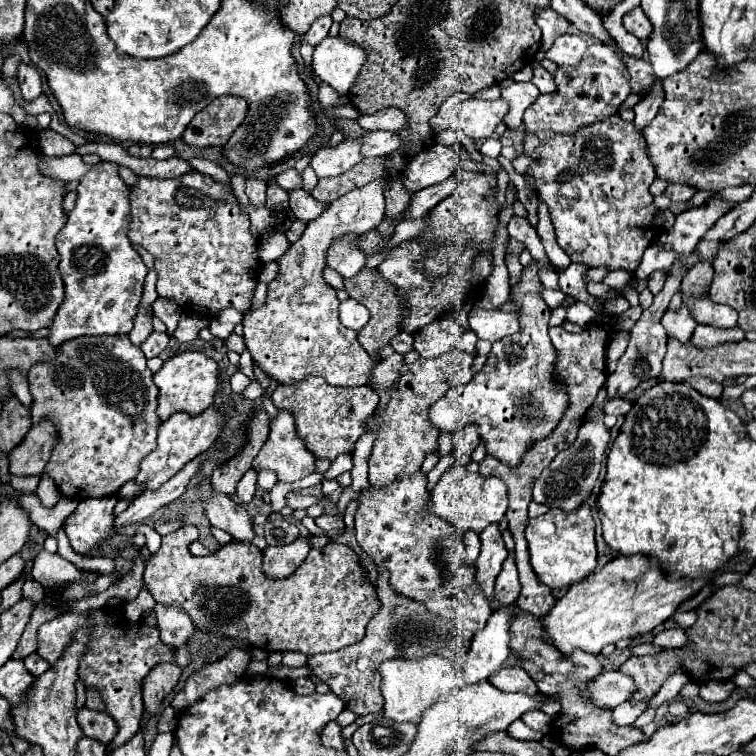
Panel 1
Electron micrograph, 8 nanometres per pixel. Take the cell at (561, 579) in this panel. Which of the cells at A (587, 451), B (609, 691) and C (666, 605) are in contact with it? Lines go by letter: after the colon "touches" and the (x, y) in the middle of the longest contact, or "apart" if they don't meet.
A: touches (566, 511)
B: apart
C: touches (582, 580)

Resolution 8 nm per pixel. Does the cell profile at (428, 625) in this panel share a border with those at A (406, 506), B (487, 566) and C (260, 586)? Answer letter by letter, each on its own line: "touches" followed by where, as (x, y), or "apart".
A: touches (415, 601)
B: apart
C: touches (357, 641)

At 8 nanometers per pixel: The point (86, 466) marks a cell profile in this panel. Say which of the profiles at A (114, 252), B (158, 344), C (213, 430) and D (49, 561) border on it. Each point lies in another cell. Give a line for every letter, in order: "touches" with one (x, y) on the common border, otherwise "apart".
A: touches (92, 335)
B: touches (142, 352)
C: touches (149, 453)
D: apart

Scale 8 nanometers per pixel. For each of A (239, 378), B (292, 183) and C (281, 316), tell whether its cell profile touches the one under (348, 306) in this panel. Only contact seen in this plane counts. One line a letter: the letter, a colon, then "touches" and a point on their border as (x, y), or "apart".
A: apart
B: apart
C: touches (341, 321)

